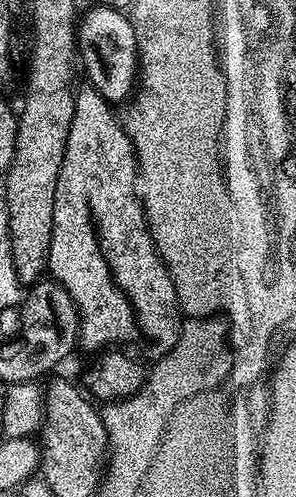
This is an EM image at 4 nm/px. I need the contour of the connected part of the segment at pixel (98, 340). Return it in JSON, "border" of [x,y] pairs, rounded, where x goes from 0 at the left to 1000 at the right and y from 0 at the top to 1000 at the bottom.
{"border":[[[206,416],[206,449],[193,449],[193,421],[176,429],[176,481],[162,513],[159,541],[169,555],[206,569],[230,594],[253,606],[264,626],[264,692],[294,706],[345,708],[405,696],[402,690],[476,688],[476,710],[520,730],[568,710],[571,700],[530,696],[520,680],[497,664],[473,664],[459,644],[466,620],[422,577],[389,573],[389,555],[368,535],[368,521],[341,505],[334,491],[341,473],[328,473],[328,457],[314,459],[314,433],[287,433],[287,449],[274,449],[274,433],[247,425],[247,433],[220,433],[220,416]]]}

